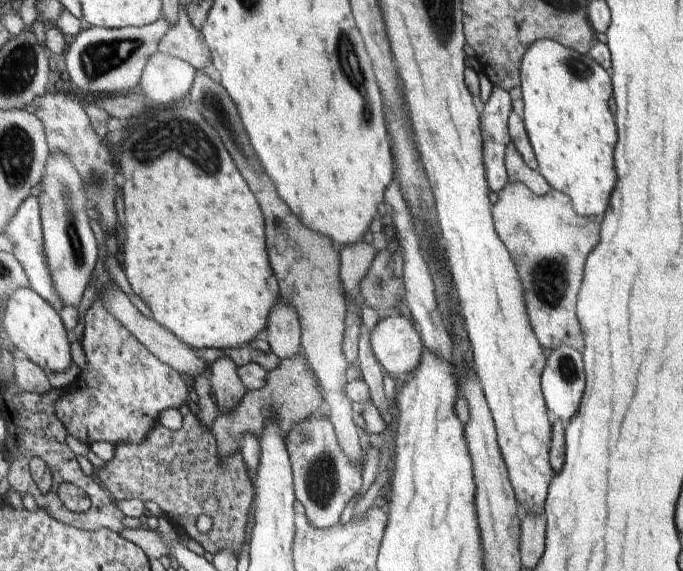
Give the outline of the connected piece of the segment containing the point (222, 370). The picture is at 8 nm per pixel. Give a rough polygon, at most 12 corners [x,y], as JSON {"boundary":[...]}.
{"boundary":[[231,358],[211,364],[209,384],[219,412],[245,392]]}

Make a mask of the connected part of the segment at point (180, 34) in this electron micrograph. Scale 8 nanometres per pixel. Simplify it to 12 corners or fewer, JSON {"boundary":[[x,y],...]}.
{"boundary":[[183,8],[159,54],[183,60],[215,84],[209,50]]}

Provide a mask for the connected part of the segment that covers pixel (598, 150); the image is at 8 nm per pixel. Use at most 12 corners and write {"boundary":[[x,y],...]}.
{"boundary":[[537,40],[521,120],[537,172],[579,216],[615,184],[611,80]]}

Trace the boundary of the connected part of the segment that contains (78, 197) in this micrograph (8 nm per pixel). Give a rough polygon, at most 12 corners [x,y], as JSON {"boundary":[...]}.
{"boundary":[[65,152],[41,172],[41,238],[55,296],[79,308],[99,244]]}

